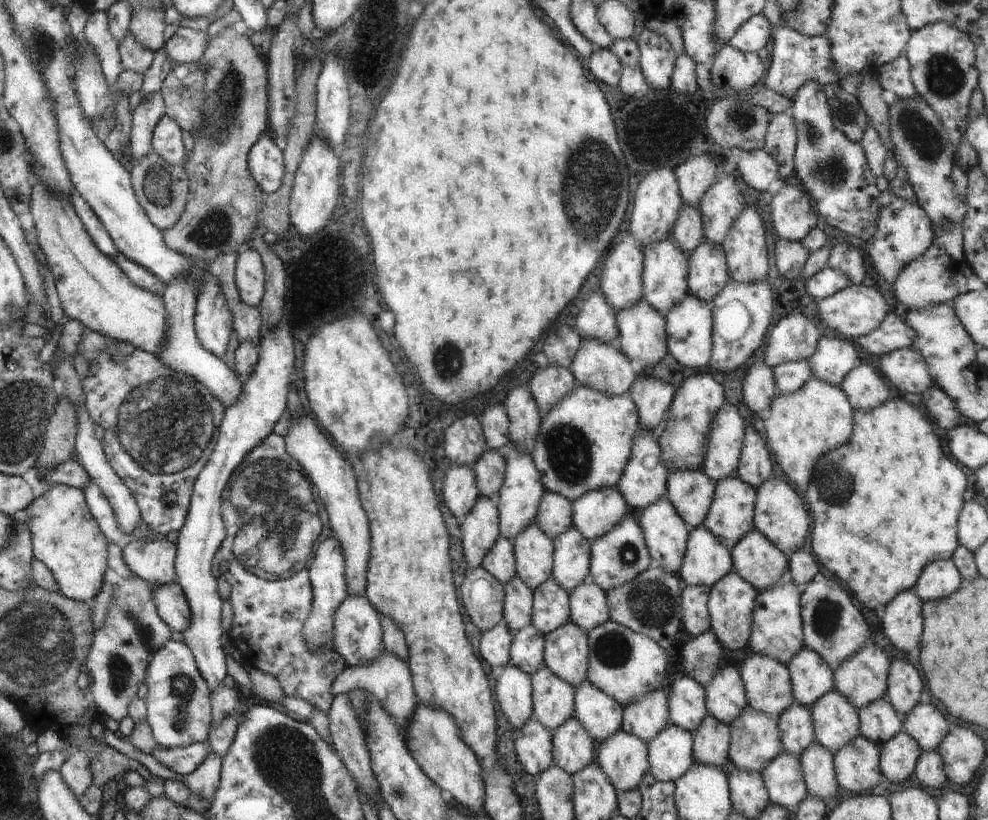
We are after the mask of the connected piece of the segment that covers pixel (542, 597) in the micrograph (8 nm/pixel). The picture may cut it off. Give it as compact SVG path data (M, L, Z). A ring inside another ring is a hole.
M549 578L532 590L531 622L544 637L569 622L568 594Z

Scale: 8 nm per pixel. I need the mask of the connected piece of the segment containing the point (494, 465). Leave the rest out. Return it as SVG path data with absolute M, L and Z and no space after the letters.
M486 448L472 466L478 494L495 495L504 479L504 460L496 450Z

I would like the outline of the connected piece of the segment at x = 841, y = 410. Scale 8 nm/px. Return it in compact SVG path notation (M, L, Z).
M810 379L795 392L784 397L773 397L763 415L765 442L768 452L775 456L779 470L793 482L797 489L805 489L814 464L821 455L845 445L852 433L852 412L840 387L834 387L819 379Z

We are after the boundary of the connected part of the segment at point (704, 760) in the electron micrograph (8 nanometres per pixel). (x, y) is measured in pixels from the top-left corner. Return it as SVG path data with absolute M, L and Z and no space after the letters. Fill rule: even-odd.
M705 715L701 724L692 732L692 759L695 763L721 770L721 766L728 760L728 727L711 715Z

